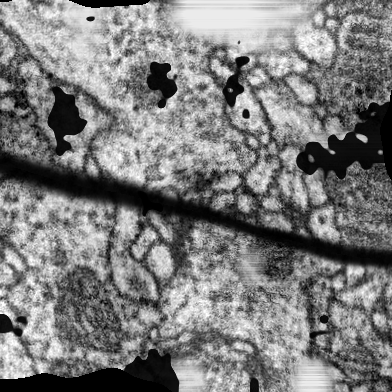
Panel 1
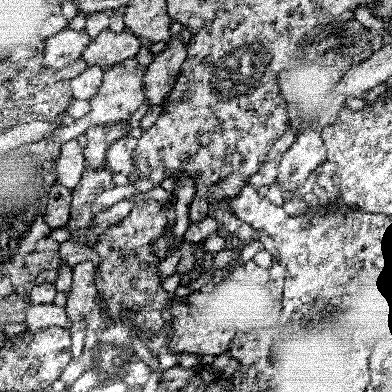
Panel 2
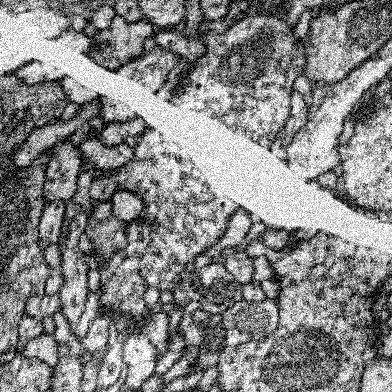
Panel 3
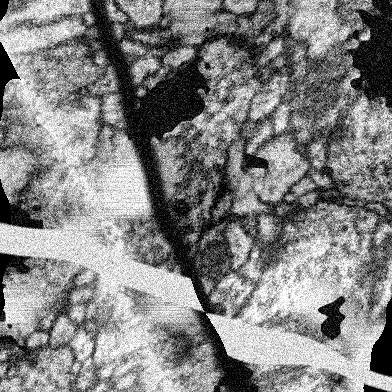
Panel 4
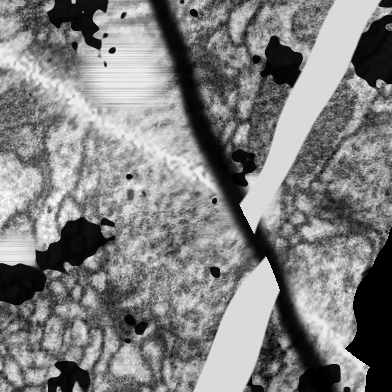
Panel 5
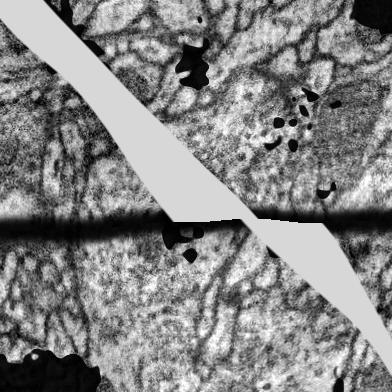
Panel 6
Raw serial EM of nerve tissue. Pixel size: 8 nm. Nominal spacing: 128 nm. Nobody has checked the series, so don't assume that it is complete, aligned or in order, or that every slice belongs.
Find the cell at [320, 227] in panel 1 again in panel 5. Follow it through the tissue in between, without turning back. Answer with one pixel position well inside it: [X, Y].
[70, 215]

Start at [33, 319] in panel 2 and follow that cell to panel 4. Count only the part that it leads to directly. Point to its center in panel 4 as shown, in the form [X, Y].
[83, 344]

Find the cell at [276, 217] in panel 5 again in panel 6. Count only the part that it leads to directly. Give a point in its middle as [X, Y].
[255, 250]

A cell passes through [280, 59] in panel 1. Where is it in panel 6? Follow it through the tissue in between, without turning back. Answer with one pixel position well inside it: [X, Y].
[133, 80]

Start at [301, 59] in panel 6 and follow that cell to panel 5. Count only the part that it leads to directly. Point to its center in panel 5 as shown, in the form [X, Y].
[240, 18]

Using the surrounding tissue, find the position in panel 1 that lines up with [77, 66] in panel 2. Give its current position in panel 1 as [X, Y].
[311, 80]

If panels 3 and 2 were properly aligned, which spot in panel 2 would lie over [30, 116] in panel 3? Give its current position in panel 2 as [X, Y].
[35, 108]

